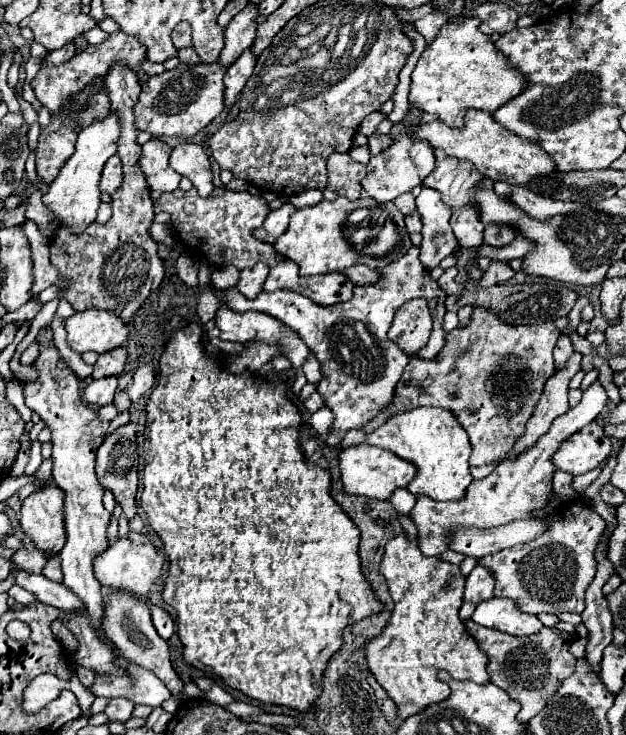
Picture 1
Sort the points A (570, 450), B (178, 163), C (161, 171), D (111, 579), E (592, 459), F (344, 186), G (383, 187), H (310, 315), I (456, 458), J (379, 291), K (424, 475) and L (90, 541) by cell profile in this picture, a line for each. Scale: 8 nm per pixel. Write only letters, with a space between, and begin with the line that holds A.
A E
B
C
D
F
G
H J
I K
L

